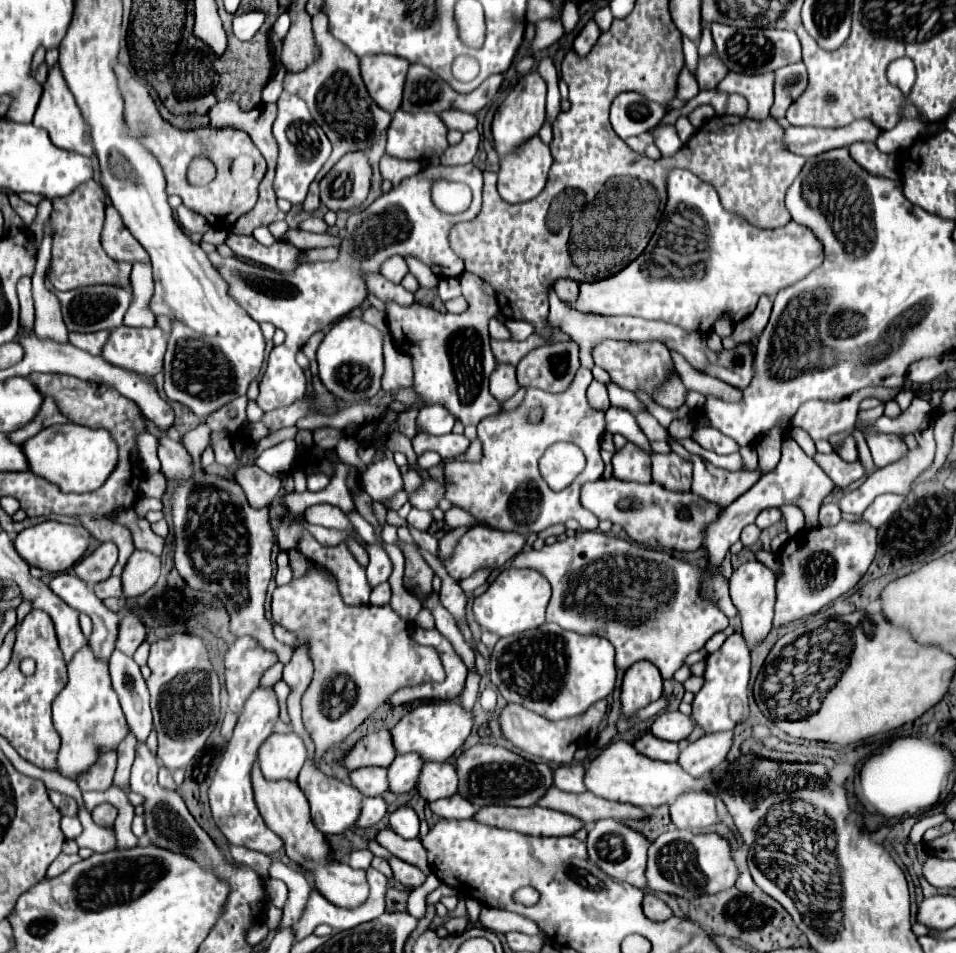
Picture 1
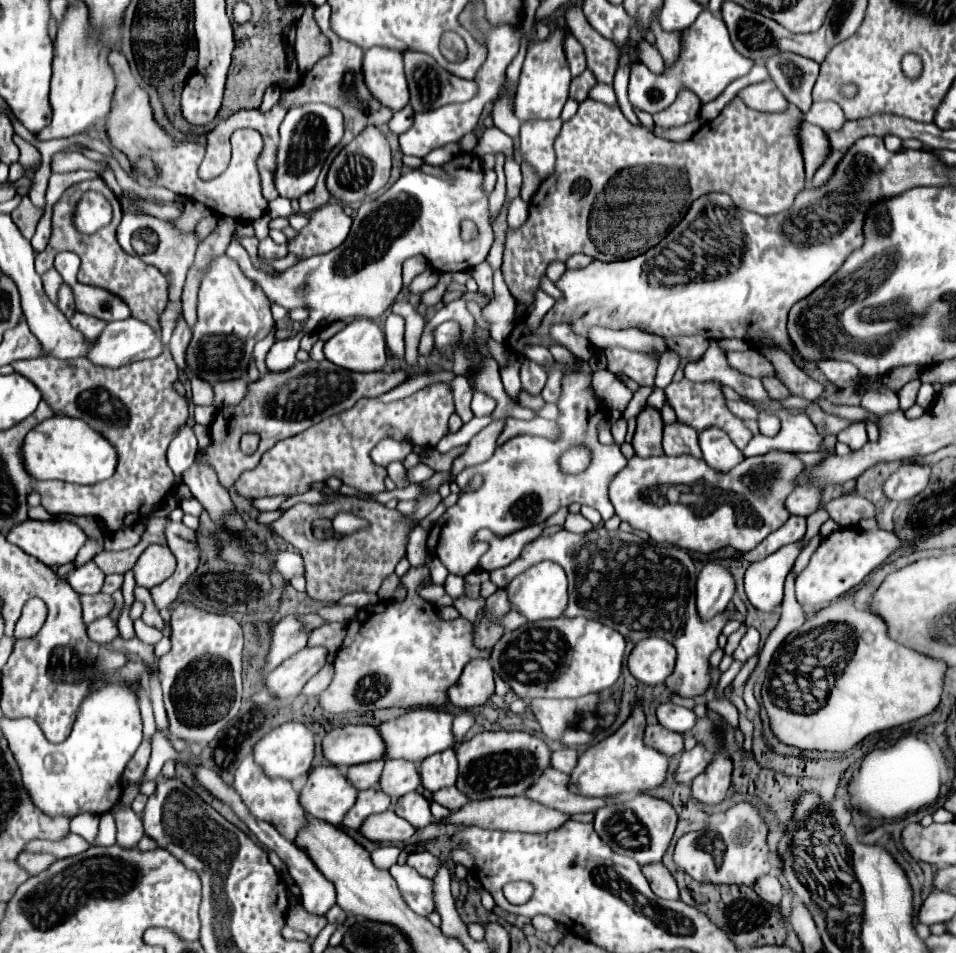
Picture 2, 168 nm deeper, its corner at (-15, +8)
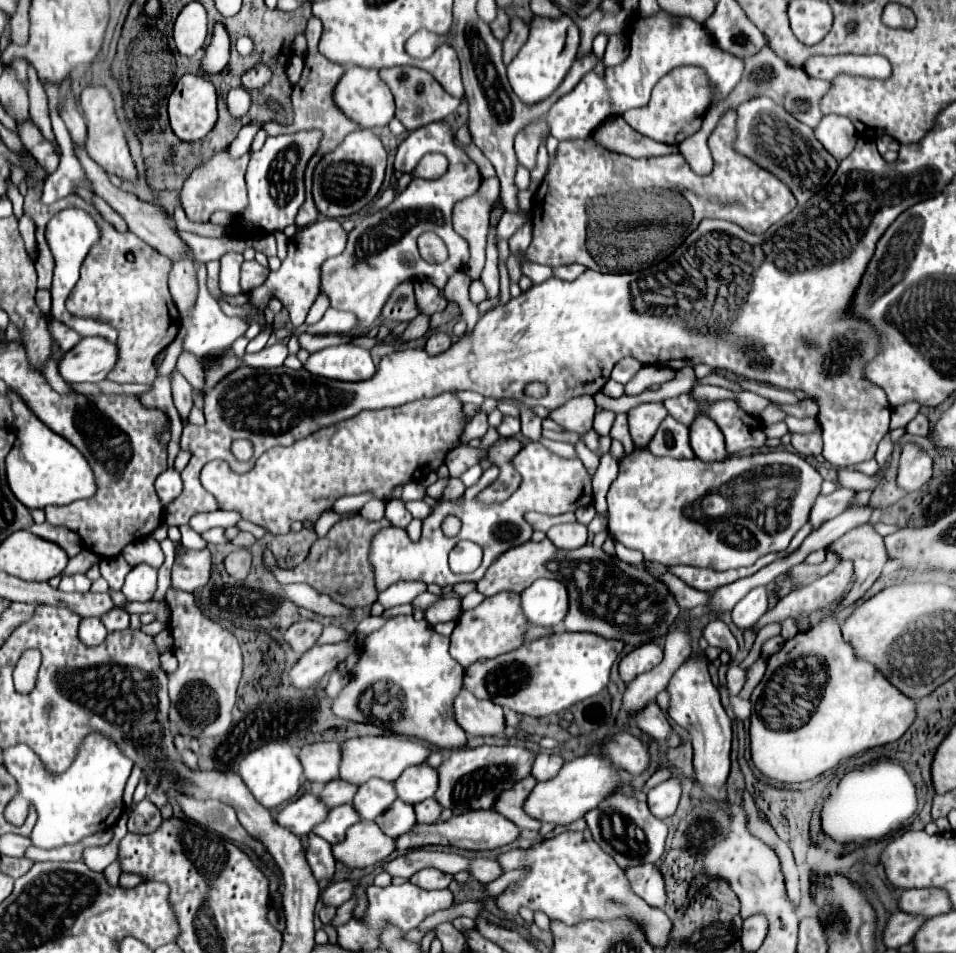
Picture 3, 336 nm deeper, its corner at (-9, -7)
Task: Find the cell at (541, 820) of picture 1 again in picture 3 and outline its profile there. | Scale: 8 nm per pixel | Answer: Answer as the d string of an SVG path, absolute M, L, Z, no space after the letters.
M466 811L466 815L456 815L444 823L434 823L434 825L418 825L410 833L400 835L396 839L396 849L398 851L408 851L408 849L420 849L426 845L452 845L458 849L500 849L504 845L514 843L520 837L520 829L510 823L504 815L498 815L498 811Z

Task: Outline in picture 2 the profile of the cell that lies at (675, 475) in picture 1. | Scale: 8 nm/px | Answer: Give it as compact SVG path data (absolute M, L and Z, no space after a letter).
M672 422L664 426L664 454L668 456L680 456L680 454L690 454L696 458L702 458L700 446L698 446L698 432L696 428L684 424L684 422Z

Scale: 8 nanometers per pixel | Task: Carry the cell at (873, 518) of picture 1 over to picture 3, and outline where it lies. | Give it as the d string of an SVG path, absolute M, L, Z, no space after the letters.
M912 443L904 445L898 465L898 477L896 477L898 487L904 493L914 493L922 489L930 477L932 477L932 459L916 445Z

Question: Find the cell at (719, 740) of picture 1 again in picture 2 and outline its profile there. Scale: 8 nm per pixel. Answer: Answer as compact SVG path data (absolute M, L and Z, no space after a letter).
M694 746L690 752L684 752L680 756L680 762L678 762L678 768L674 772L674 778L678 784L684 784L684 782L692 782L694 776L698 776L706 766L708 766L708 760L712 760L712 756L702 748L702 746Z

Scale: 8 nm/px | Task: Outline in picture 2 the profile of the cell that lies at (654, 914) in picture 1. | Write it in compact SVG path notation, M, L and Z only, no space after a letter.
M654 862L654 864L644 864L642 872L652 888L652 892L660 898L668 898L668 900L678 900L678 886L674 876L670 874L670 870L662 864L662 862Z

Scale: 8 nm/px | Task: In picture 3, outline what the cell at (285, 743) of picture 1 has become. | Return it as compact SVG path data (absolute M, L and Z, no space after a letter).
M274 741L248 753L242 759L240 777L258 803L262 803L268 809L276 809L278 805L284 805L286 801L290 801L290 797L298 793L302 785L302 763L294 747L290 747L286 741Z

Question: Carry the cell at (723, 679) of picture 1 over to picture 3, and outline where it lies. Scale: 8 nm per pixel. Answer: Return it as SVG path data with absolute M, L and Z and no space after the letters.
M714 619L714 621L710 621L710 623L706 625L706 629L704 629L704 639L706 639L712 647L730 651L730 657L732 657L732 659L736 659L736 655L738 655L738 651L740 651L740 647L738 647L738 643L736 643L736 639L734 639L734 635L732 635L728 625L726 625L724 621L720 621L720 619Z

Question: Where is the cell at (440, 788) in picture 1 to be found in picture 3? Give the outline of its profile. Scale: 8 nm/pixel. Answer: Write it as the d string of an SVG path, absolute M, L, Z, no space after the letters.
M414 765L408 767L396 781L394 781L398 797L408 803L416 805L424 799L430 799L438 791L438 771L430 765Z

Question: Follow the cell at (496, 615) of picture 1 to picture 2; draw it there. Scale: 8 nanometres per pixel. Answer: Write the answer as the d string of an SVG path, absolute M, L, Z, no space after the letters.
M552 562L536 564L528 572L516 576L516 580L512 580L508 584L508 596L510 596L512 604L516 606L516 610L522 612L530 622L544 620L544 618L548 618L548 620L560 618L566 610L566 604L568 604L566 574L558 564L552 564Z

